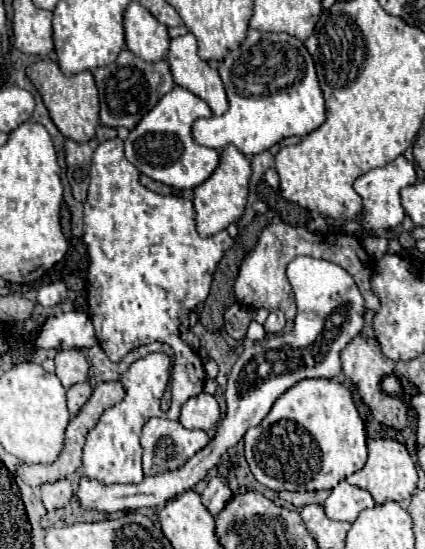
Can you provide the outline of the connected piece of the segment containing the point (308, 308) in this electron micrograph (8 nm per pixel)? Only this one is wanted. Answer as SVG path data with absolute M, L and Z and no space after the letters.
M308 256L294 258L286 268L286 278L294 290L296 318L292 332L268 336L254 346L246 348L232 366L226 388L226 418L220 422L212 442L190 458L182 468L144 478L140 484L114 484L104 486L96 480L80 478L76 496L84 508L96 508L102 512L156 508L170 498L194 488L210 468L218 466L220 458L246 434L250 426L258 426L272 404L296 382L304 378L336 378L340 374L340 352L356 334L364 328L366 302L360 294L354 278L338 264L328 260L316 260Z

